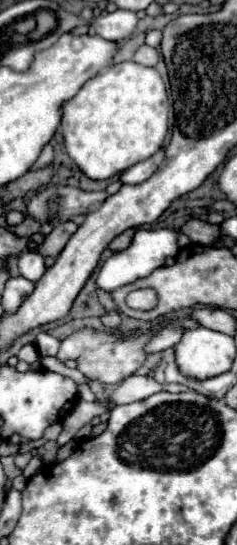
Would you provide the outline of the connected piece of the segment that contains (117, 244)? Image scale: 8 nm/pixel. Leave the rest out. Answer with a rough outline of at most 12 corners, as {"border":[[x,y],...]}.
{"border":[[133,229],[123,231],[111,243],[111,251],[121,251],[129,247],[133,239]]}

